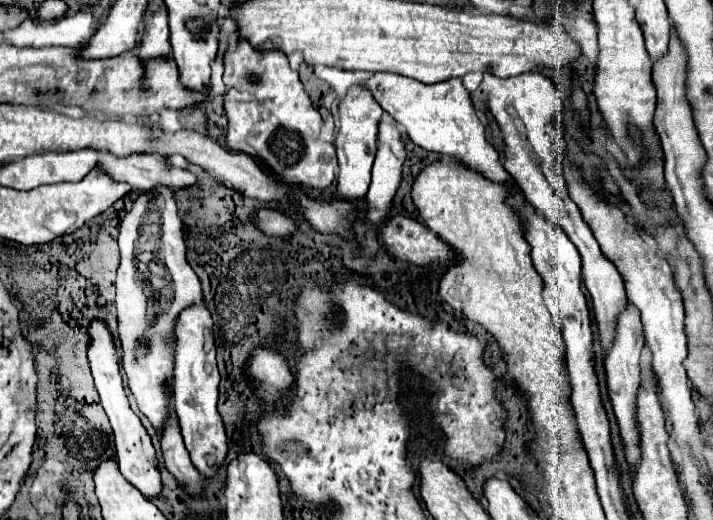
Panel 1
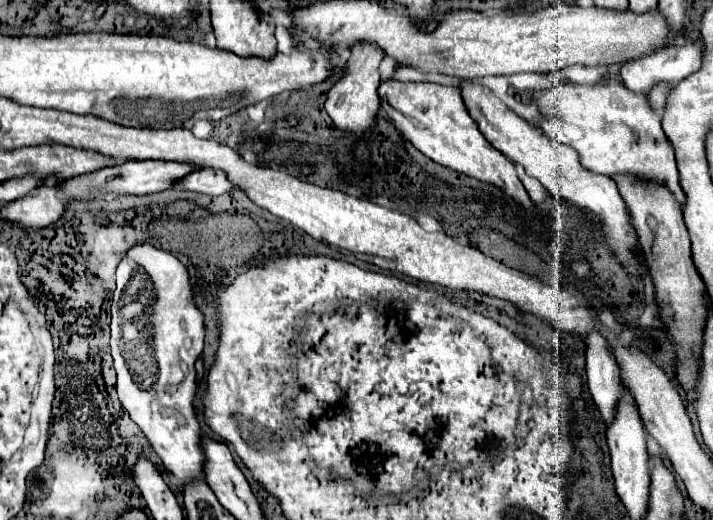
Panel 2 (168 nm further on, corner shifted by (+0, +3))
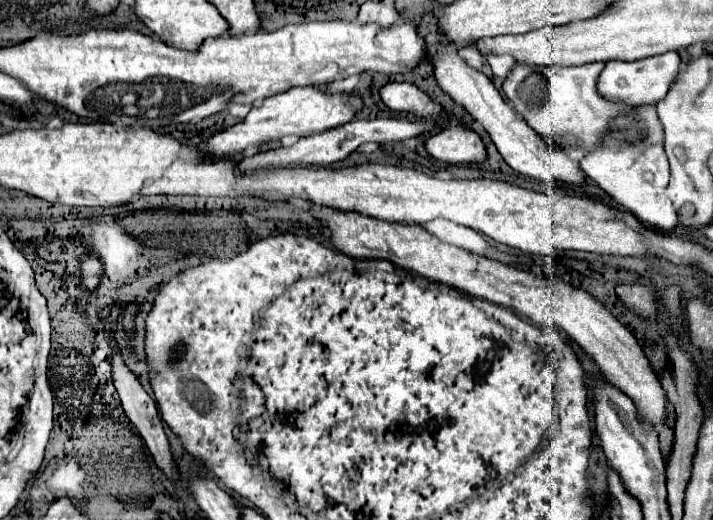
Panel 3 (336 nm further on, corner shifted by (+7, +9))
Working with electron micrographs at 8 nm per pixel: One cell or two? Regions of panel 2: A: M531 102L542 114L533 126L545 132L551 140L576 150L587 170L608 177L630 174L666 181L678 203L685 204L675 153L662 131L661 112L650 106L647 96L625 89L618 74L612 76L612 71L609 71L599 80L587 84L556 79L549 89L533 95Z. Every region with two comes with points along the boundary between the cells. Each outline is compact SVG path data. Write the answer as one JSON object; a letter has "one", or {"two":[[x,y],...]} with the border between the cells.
{"A":"one"}

